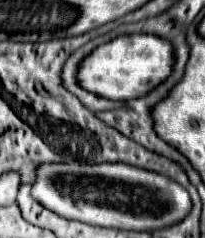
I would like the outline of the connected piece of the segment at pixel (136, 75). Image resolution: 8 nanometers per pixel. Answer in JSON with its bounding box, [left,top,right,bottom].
[77,34,173,100]

